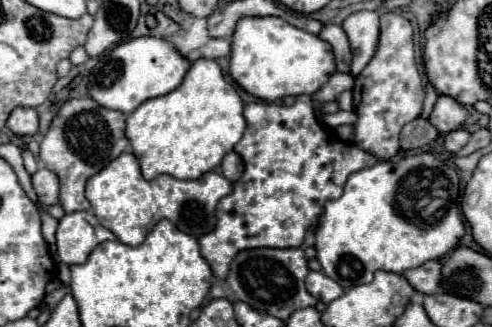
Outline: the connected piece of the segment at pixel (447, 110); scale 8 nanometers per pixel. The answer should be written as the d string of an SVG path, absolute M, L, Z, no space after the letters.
M440 96L432 114L430 114L430 124L440 132L440 134L448 134L456 128L460 128L460 124L468 118L468 112L462 104L458 104L454 98L448 96Z

